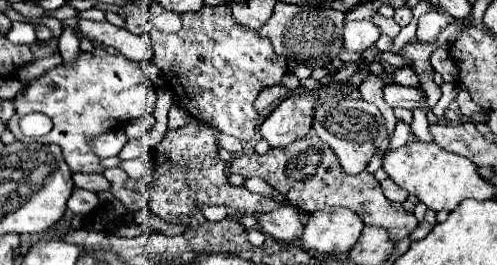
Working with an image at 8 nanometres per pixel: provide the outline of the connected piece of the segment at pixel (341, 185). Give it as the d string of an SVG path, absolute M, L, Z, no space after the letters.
M309 133L303 139L297 139L295 143L287 145L285 149L269 149L265 155L253 153L253 155L239 155L229 163L229 173L239 173L245 179L249 177L261 177L267 181L275 191L279 191L291 205L305 213L319 211L329 205L339 205L355 211L365 225L377 225L385 227L391 235L391 241L399 243L401 239L409 237L411 231L417 227L417 219L411 211L405 211L401 203L389 201L381 185L373 175L367 171L361 171L359 175L347 175L339 167L337 157L333 151L323 143L315 133Z

